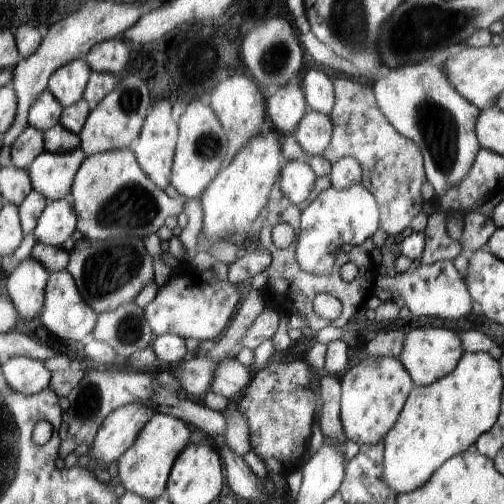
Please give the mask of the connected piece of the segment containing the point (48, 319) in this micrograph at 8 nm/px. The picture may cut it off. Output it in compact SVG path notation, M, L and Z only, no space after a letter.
M66 269L51 275L47 288L47 303L41 318L51 331L54 340L76 340L86 338L95 331L99 322L99 312L84 300L75 276Z

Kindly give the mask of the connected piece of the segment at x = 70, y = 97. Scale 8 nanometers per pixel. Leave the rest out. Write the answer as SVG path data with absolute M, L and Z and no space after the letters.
M87 59L72 61L55 72L49 89L65 107L71 107L85 98L93 71Z

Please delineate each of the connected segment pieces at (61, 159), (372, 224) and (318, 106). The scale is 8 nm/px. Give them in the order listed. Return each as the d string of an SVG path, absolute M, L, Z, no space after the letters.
M82 147L69 153L55 153L48 150L43 152L29 168L34 188L38 192L44 193L50 202L70 198L79 170L88 157L89 154Z
M362 184L341 191L330 186L321 193L315 193L304 205L299 225L295 257L306 272L315 275L330 275L333 272L337 249L344 250L345 244L353 247L361 245L382 228L378 201Z
M310 70L301 82L308 110L329 115L335 105L333 80L320 70Z

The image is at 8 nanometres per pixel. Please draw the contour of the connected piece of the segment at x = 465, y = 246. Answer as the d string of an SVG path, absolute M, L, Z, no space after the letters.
M479 212L466 213L463 221L463 233L459 243L462 254L469 256L474 251L486 248L488 239L497 228L490 217Z

